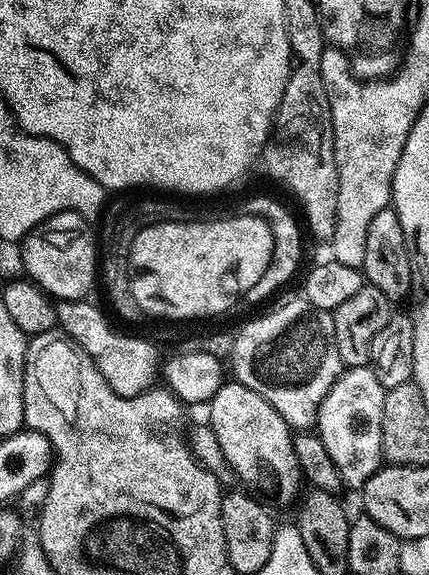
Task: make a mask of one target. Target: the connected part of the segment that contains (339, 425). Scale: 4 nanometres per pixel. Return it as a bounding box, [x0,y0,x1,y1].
[315,366,385,489]

